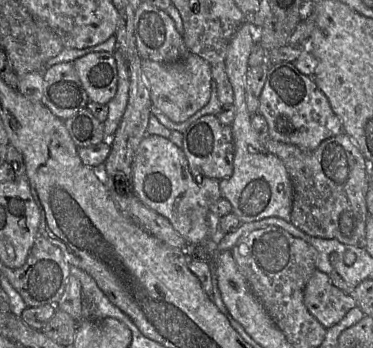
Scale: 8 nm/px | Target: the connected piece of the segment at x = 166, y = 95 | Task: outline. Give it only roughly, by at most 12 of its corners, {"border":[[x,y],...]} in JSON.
{"border":[[141,59],[152,105],[183,122],[207,102],[210,65]]}

